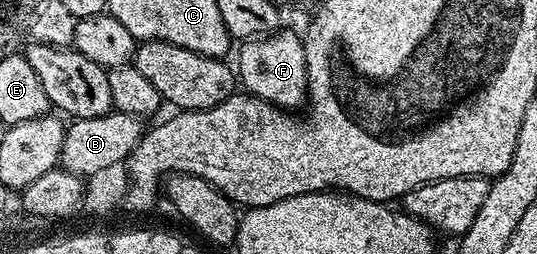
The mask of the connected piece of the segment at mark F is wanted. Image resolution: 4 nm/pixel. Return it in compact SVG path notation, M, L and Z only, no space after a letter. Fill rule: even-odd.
M286 27L278 28L277 32L249 39L237 53L235 73L243 84L244 92L263 99L267 103L277 105L286 111L297 111L306 104L307 90L307 55L302 34L292 33Z

